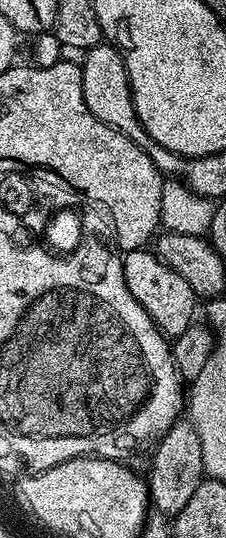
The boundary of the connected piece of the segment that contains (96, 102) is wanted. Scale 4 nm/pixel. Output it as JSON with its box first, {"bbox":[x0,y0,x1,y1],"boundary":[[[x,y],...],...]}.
{"bbox":[81,42,182,178],"boundary":[[[108,42],[96,44],[88,49],[86,60],[81,65],[81,77],[83,78],[83,102],[87,102],[87,110],[99,118],[99,122],[107,122],[107,126],[117,128],[124,136],[131,138],[135,146],[139,146],[155,162],[155,166],[169,178],[180,177],[182,161],[171,150],[159,146],[143,130],[139,118],[135,114],[133,95],[129,85],[129,75],[125,69],[125,63],[121,53]]]}

